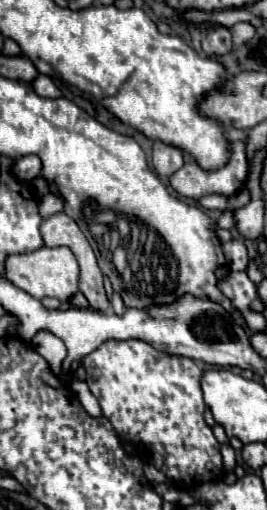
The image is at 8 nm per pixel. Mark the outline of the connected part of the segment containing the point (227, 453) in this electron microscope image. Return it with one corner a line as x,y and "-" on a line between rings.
229,444
220,446
220,452
223,458
223,466
227,473
233,472
236,467
235,450

